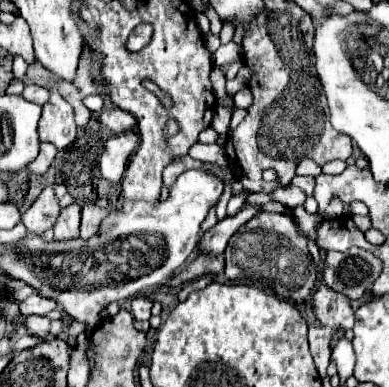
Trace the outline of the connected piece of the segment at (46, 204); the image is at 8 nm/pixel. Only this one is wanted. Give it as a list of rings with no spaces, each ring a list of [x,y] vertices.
[[[47,186],[39,198],[31,204],[31,208],[23,214],[23,224],[31,234],[43,234],[45,230],[53,228],[59,216],[59,202],[55,198],[53,186]]]

